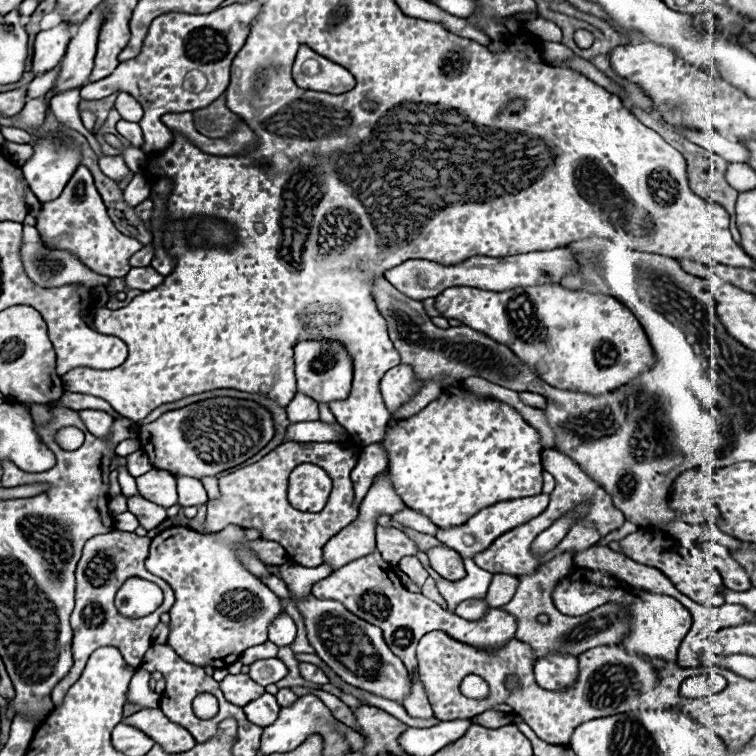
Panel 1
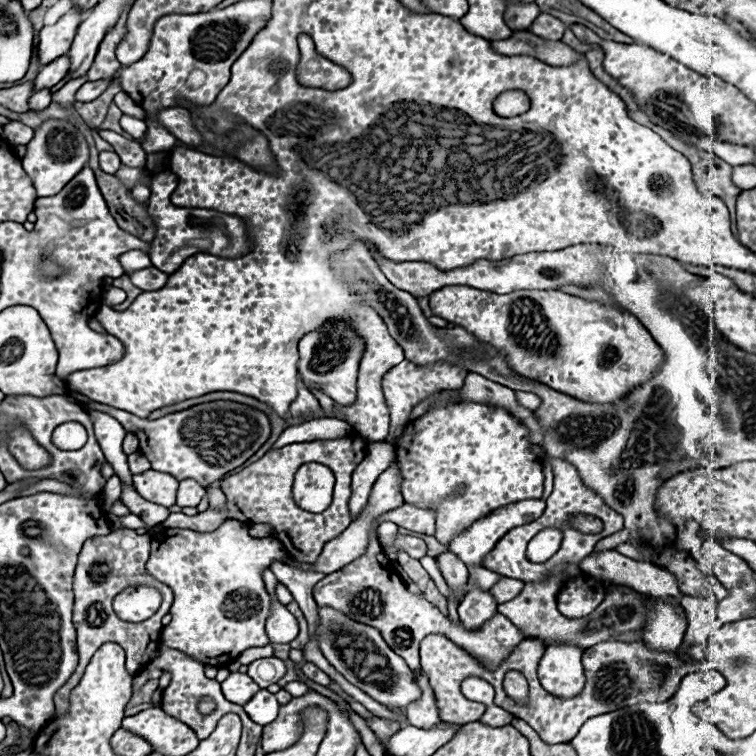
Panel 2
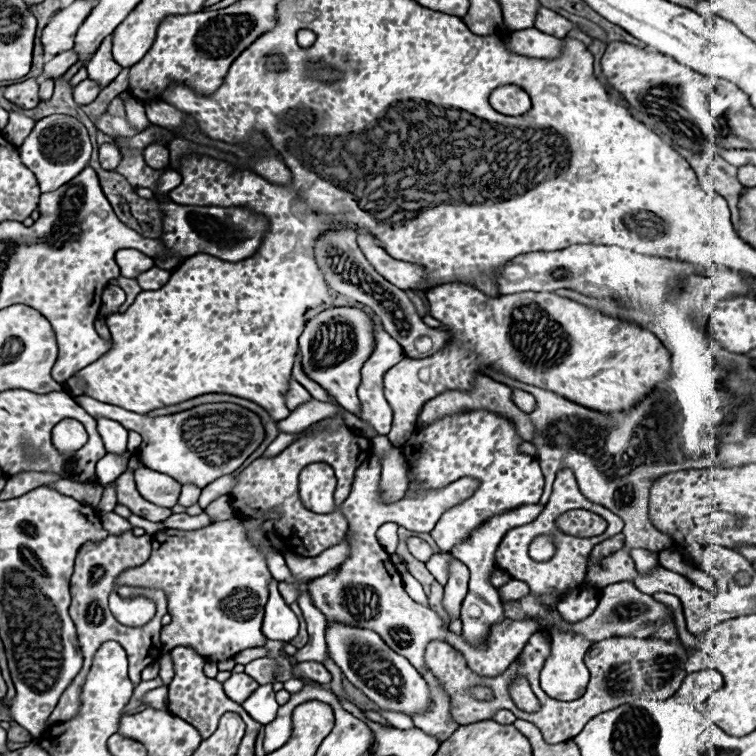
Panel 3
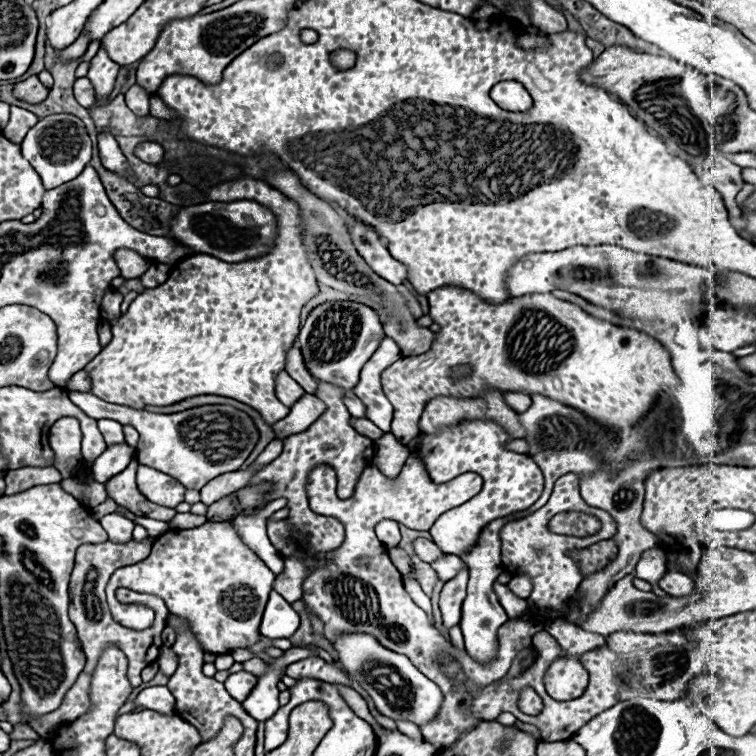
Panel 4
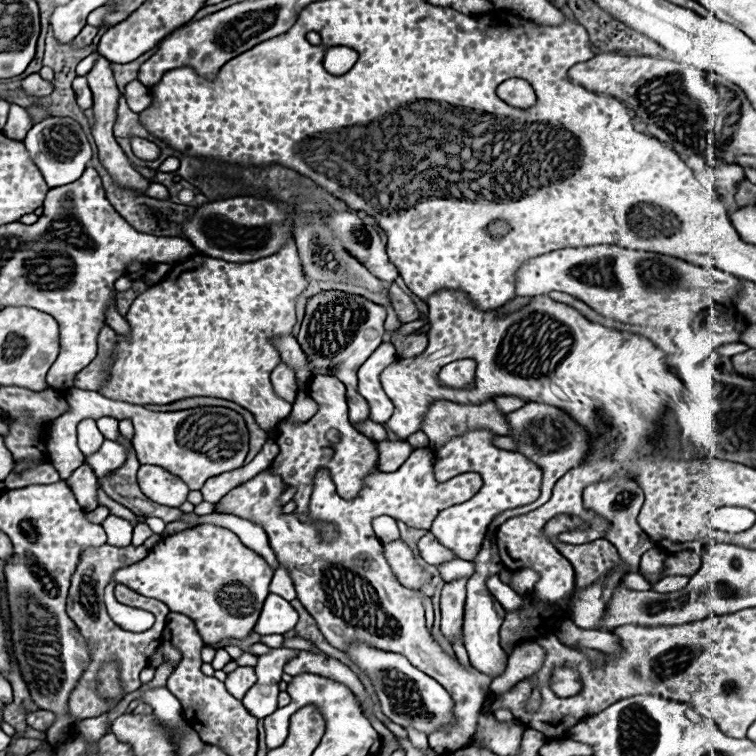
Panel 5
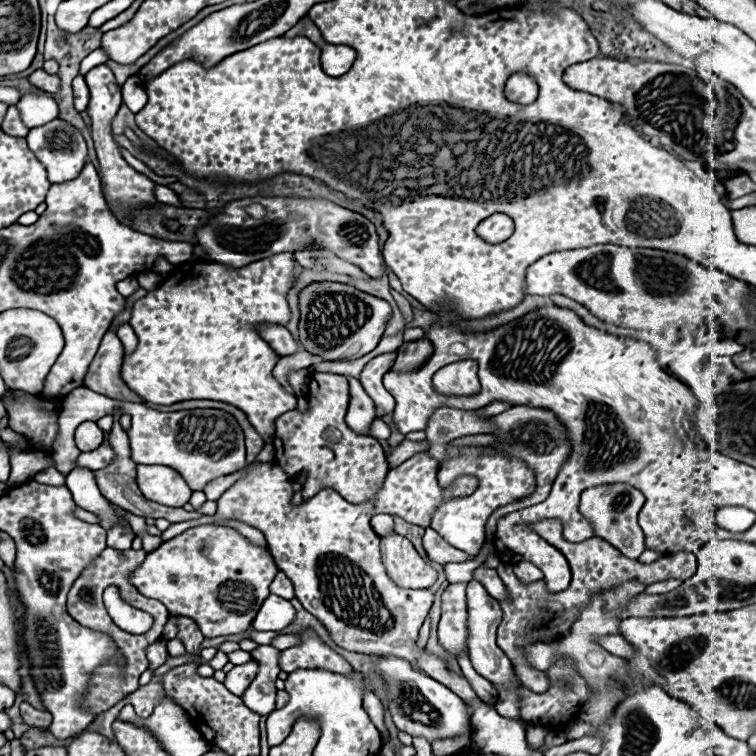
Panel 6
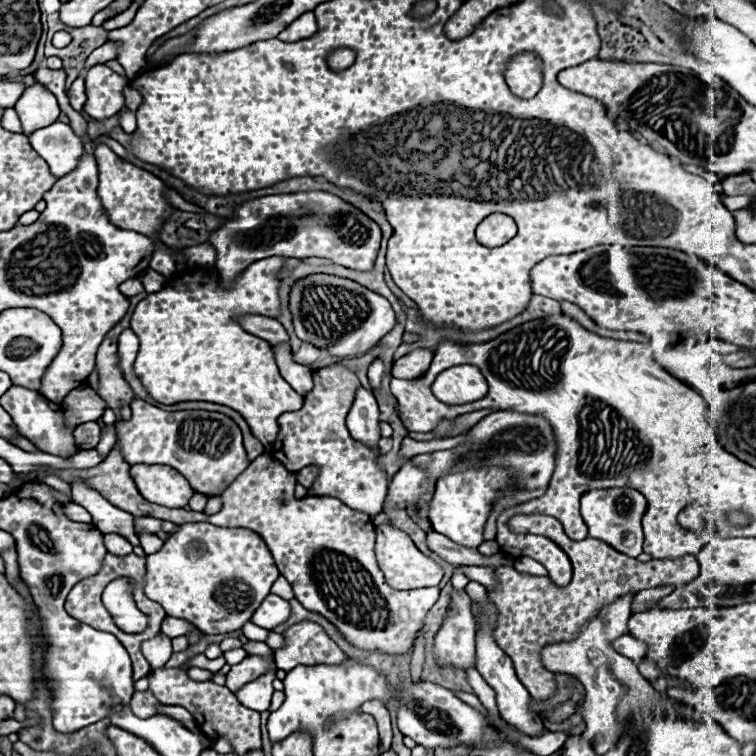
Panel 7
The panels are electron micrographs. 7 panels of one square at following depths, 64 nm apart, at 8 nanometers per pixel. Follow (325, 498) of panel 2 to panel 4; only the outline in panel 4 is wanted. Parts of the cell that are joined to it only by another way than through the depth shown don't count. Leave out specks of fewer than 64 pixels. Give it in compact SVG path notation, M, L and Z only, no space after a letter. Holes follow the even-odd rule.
M412 454L406 460L404 470L398 480L384 478L380 474L380 470L374 466L374 462L370 462L362 470L354 494L348 500L338 500L336 490L334 490L334 472L330 466L320 464L316 468L312 468L312 472L308 474L308 480L306 480L308 504L310 504L312 512L324 514L324 516L336 516L346 526L346 540L342 542L342 546L332 552L314 552L306 542L307 536L294 530L287 520L272 521L271 518L268 518L266 523L267 535L282 556L300 556L300 559L303 560L328 556L328 564L324 568L314 570L306 578L306 582L302 586L302 590L304 590L302 600L310 606L310 610L314 610L314 614L320 616L320 620L324 622L324 636L330 642L334 642L336 634L340 634L340 632L374 634L374 638L382 646L394 650L398 654L406 654L424 676L428 676L432 682L436 682L440 686L440 690L444 694L442 706L434 720L420 726L422 736L428 742L434 742L434 746L438 746L438 748L444 748L444 746L450 746L452 742L456 742L458 734L470 730L470 726L474 726L474 722L478 722L478 720L470 718L462 712L466 688L460 688L456 682L448 680L440 672L438 662L434 662L434 658L440 652L454 654L454 658L458 658L464 674L470 680L474 680L476 686L486 686L494 680L500 680L510 670L516 654L520 650L524 650L526 646L530 646L532 636L536 632L540 632L544 626L542 626L542 622L536 622L530 616L508 620L506 624L502 624L498 628L496 656L490 662L480 664L466 650L462 652L450 640L446 640L440 634L440 630L434 628L434 622L428 618L428 614L412 602L412 598L406 594L406 590L402 586L402 578L400 578L398 570L392 566L392 562L388 558L388 552L374 536L374 528L382 520L396 520L410 529L428 532L442 512L456 508L462 502L470 500L474 494L478 494L480 488L482 488L482 478L478 478L478 474L462 474L446 484L434 484L428 480L428 474L426 474L422 462Z

